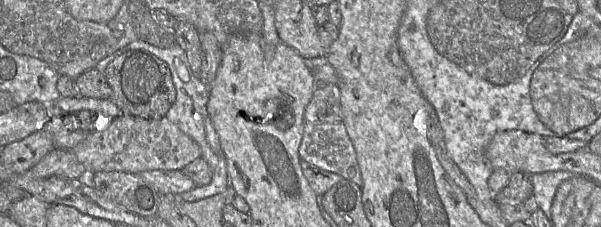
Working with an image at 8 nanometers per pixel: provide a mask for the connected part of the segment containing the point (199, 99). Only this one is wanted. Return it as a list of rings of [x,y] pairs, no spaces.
[[[134,43],[123,49],[123,53],[129,50],[147,50],[167,63],[176,88],[176,100],[166,114],[169,121],[179,127],[181,131],[190,136],[201,148],[203,158],[212,171],[212,179],[208,185],[195,186],[193,189],[181,193],[181,198],[187,202],[195,202],[207,197],[224,192],[229,186],[226,159],[220,145],[219,136],[208,114],[207,103],[209,101],[209,86],[200,79],[199,75],[192,72],[185,51],[175,43],[169,48],[158,48],[144,43]]]

